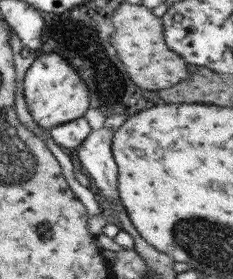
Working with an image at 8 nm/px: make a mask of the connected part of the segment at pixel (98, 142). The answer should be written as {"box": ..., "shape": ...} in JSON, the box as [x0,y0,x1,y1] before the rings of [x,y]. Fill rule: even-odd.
{"box":[74,126,119,208],"shape":[[[106,126],[100,129],[91,129],[90,135],[74,149],[77,153],[77,162],[88,176],[94,180],[98,192],[107,200],[106,204],[113,208],[113,202],[109,198],[119,201],[116,194],[116,164],[112,160],[112,130]]]}

